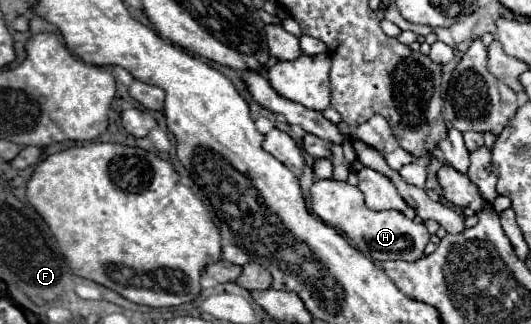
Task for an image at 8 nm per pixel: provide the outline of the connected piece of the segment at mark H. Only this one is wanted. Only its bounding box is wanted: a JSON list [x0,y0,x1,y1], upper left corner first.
[311,178,429,262]

